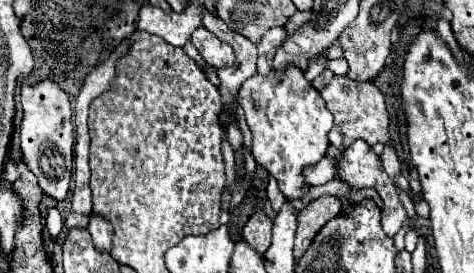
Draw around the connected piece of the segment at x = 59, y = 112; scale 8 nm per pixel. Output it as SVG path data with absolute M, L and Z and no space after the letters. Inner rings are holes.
M45 78L37 84L23 82L21 106L23 106L23 120L21 120L23 160L31 168L31 172L39 178L39 186L43 194L63 200L69 190L71 168L73 168L73 144L75 144L75 130L71 120L73 110L69 96L51 78Z

